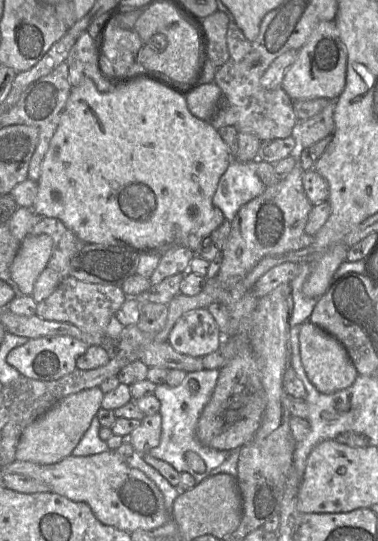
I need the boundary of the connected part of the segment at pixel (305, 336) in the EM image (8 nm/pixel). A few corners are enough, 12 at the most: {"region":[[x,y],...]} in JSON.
{"region":[[299,330],[308,379],[324,394],[351,386],[358,372],[334,336]]}

